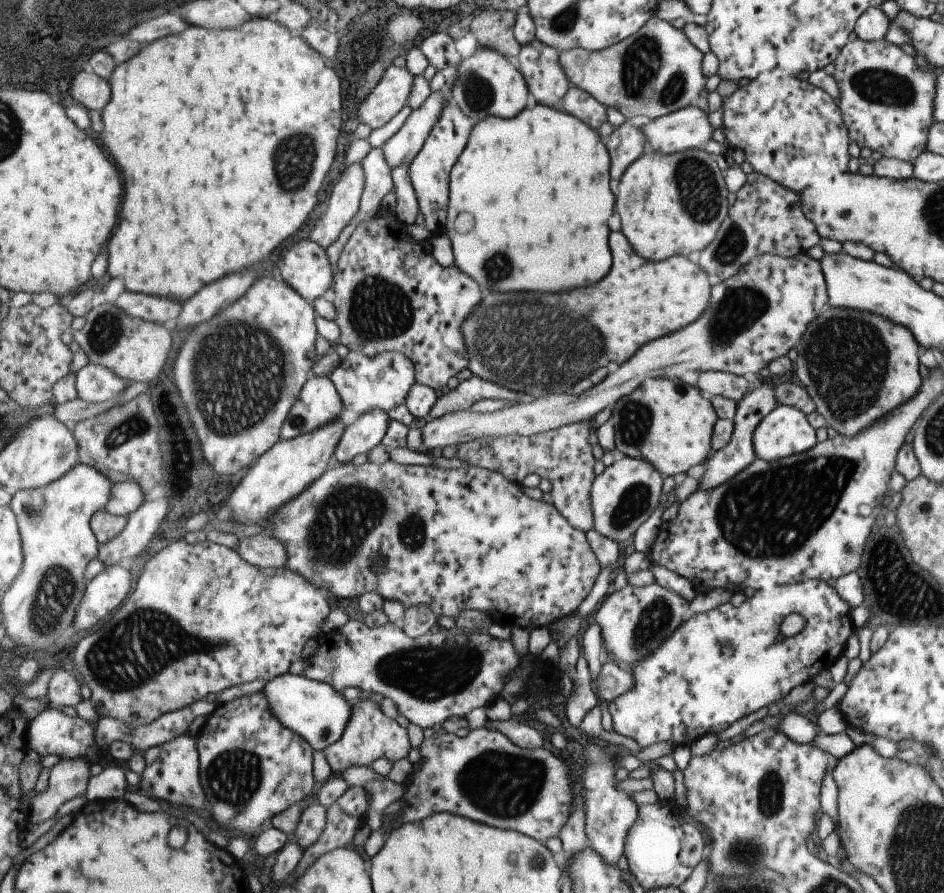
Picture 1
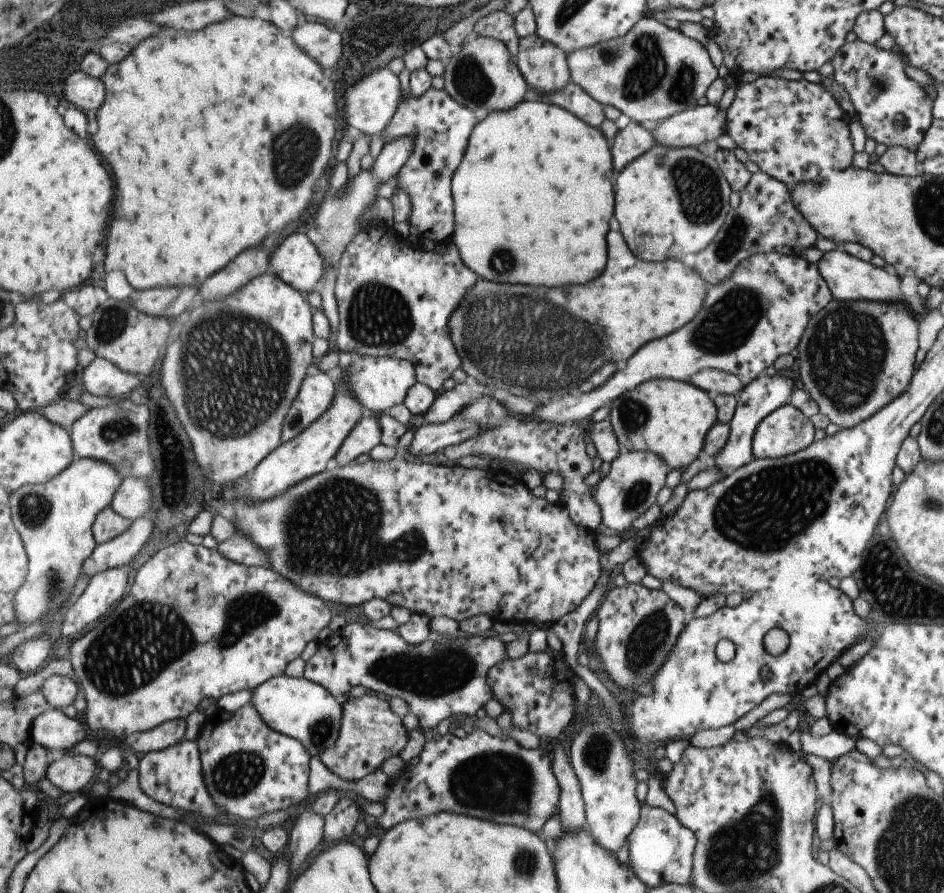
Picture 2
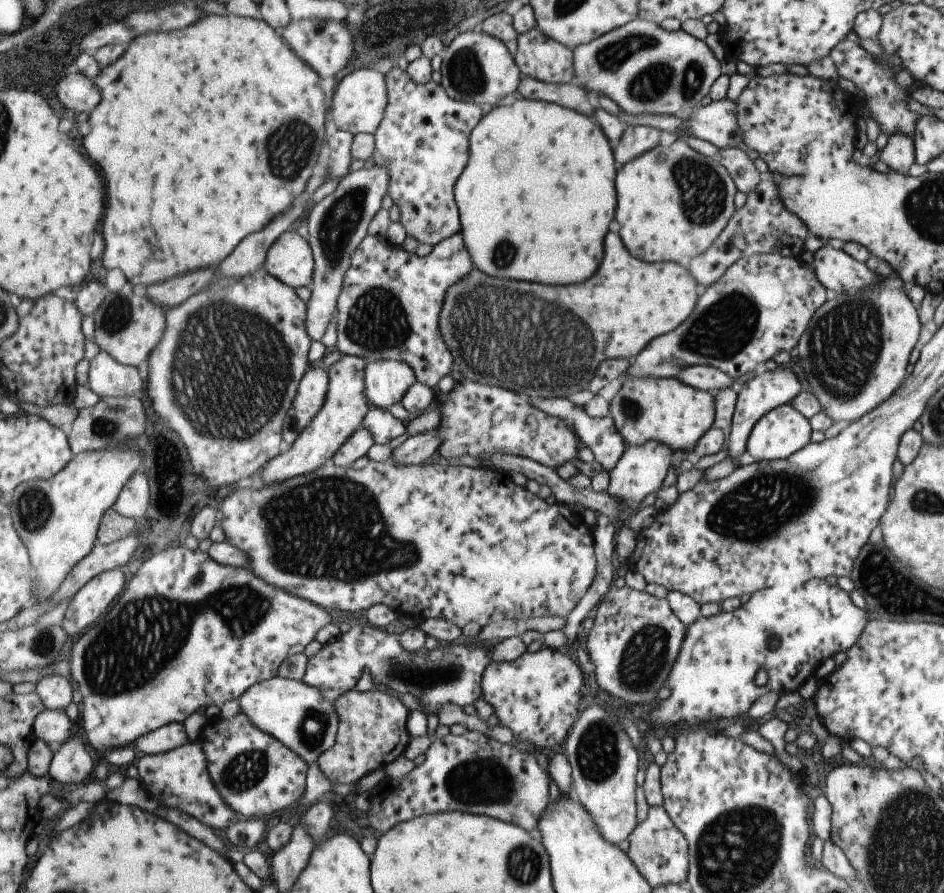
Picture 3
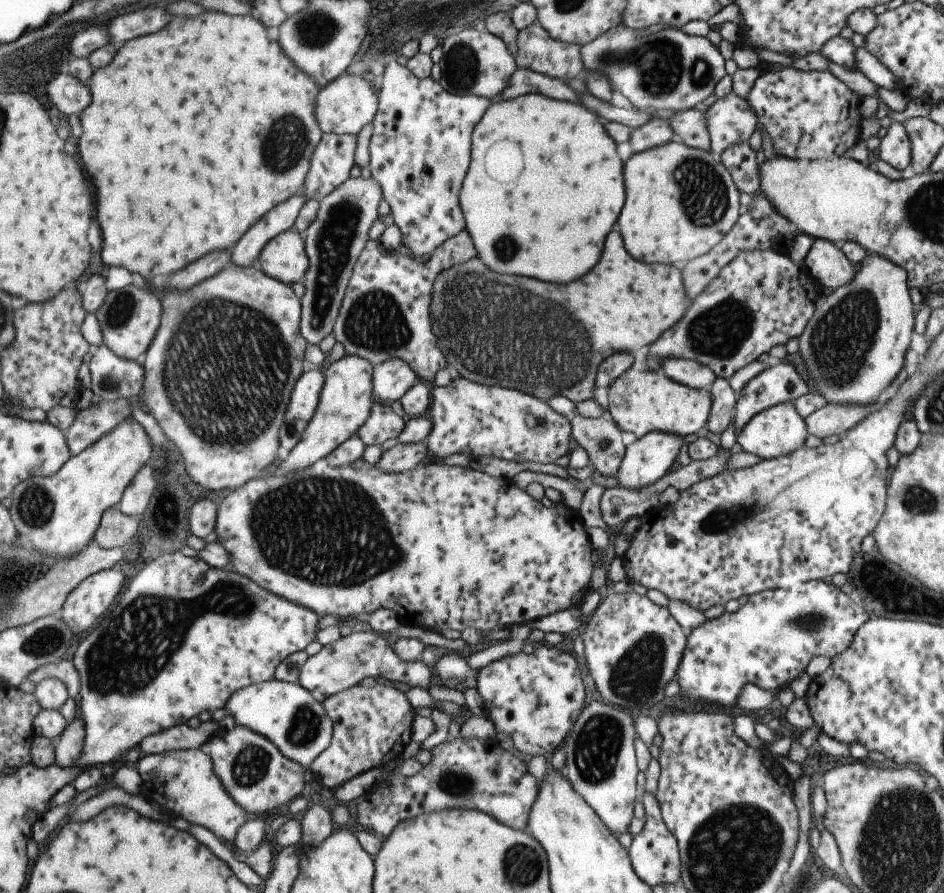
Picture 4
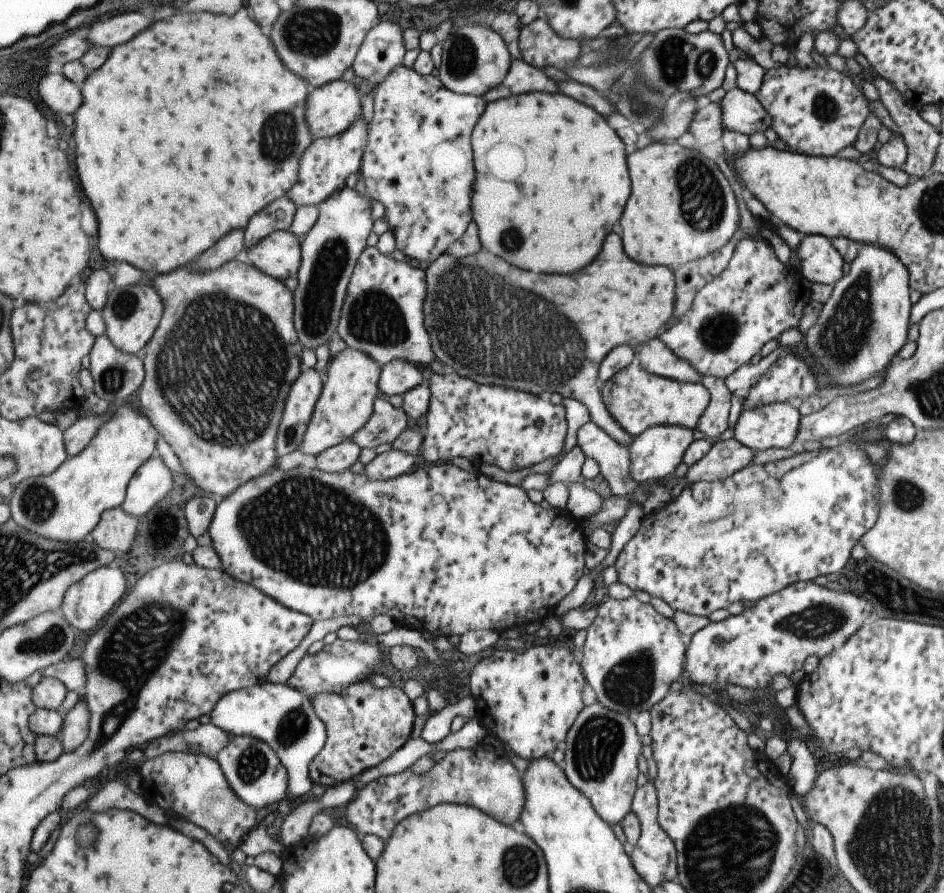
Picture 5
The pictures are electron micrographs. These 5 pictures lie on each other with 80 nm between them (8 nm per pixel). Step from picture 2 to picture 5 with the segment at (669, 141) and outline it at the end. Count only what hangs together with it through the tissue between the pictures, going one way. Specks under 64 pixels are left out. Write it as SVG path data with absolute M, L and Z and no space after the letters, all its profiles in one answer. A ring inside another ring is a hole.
M733 87L718 103L722 110L722 132L728 130L747 136L763 132L771 136L767 111L752 94Z

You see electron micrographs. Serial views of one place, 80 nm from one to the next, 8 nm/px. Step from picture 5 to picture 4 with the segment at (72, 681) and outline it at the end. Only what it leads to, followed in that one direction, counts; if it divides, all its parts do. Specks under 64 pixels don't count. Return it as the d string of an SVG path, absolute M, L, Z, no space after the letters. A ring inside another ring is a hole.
M61 660L40 666L30 672L25 680L37 684L41 679L55 677L60 680L68 692L68 696L77 701L80 687L79 675L73 666L72 660Z

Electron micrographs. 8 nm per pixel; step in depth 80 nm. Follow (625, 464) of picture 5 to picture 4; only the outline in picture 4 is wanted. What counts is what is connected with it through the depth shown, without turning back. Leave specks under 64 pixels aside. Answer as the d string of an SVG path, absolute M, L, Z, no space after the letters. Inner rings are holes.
M553 395L546 400L546 403L553 411L566 416L571 427L571 440L574 445L585 450L590 465L592 465L601 476L615 478L624 455L625 447L623 446L623 442L621 442L619 430L617 430L617 426L611 421L611 419L608 416L597 417L594 419L583 418L574 412L573 402L564 396Z

